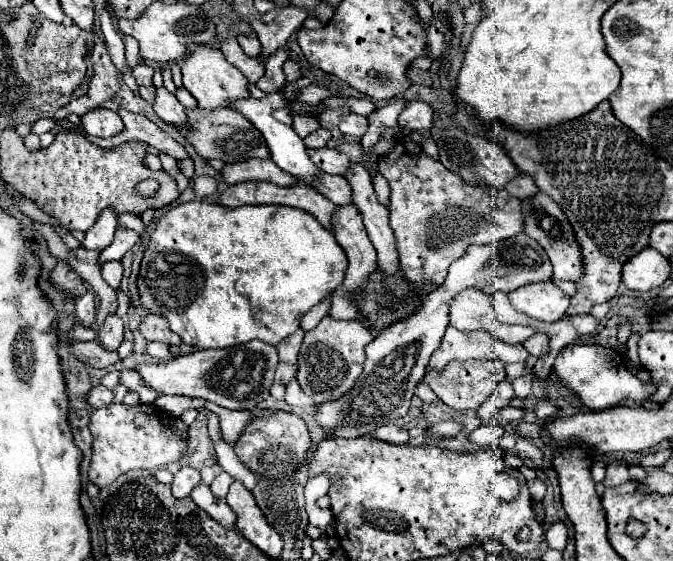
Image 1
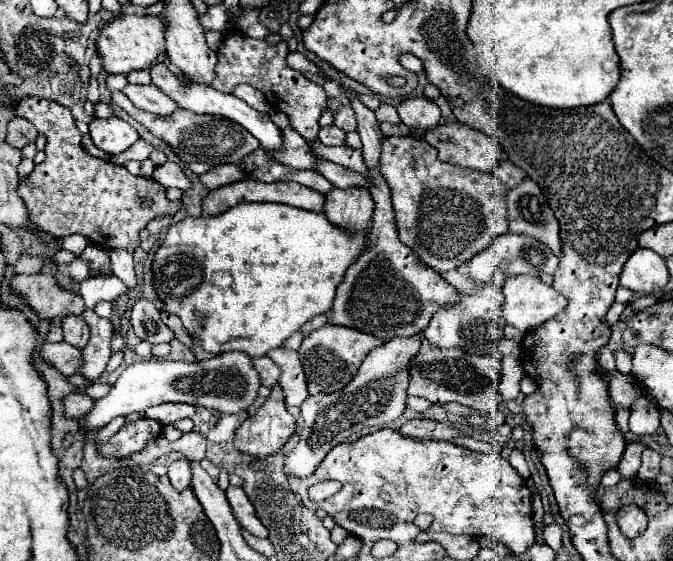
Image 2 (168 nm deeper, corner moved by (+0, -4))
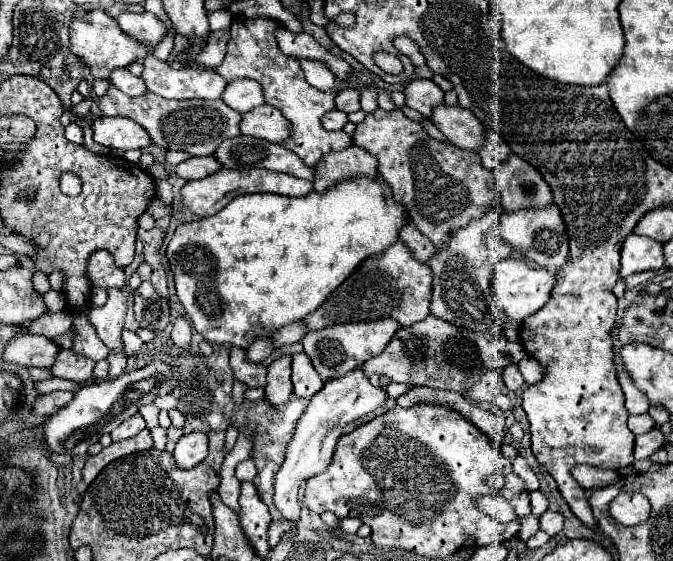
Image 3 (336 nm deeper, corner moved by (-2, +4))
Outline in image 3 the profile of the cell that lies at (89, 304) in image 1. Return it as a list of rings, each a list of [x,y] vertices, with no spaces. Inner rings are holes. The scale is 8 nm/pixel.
[[[85,313],[73,315],[73,329],[77,329],[77,335],[79,335],[73,345],[73,353],[87,357],[87,359],[93,359],[93,361],[107,359],[109,349],[101,341],[97,341],[97,333],[93,327],[89,327]]]

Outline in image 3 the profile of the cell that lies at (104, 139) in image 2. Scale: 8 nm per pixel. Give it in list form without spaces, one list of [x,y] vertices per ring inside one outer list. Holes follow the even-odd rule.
[[[97,117],[93,121],[93,139],[111,149],[145,149],[151,145],[149,133],[125,117]]]

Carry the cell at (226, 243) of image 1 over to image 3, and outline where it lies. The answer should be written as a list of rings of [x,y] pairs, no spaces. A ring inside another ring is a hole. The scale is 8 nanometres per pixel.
[[[355,177],[339,181],[323,193],[311,191],[305,197],[239,195],[217,215],[179,225],[167,245],[167,257],[175,275],[177,297],[205,341],[247,349],[257,337],[271,337],[283,325],[313,313],[367,257],[377,257],[393,245],[405,223],[405,207],[393,201],[391,187],[385,181]]]

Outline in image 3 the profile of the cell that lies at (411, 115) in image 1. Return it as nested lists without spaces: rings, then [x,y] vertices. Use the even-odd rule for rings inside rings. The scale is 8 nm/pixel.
[[[413,79],[407,87],[405,87],[405,97],[407,97],[407,105],[419,113],[423,113],[425,117],[431,115],[433,105],[443,103],[443,91],[431,81],[431,79]]]

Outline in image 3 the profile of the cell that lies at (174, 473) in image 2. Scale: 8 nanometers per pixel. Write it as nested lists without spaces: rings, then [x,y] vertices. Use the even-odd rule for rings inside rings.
[[[189,433],[177,441],[173,455],[181,469],[191,469],[193,465],[201,463],[207,457],[207,449],[209,449],[207,433]]]

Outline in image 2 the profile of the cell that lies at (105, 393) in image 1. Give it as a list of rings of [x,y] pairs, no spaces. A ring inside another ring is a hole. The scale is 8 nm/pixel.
[[[71,393],[65,399],[65,415],[81,419],[93,409],[93,405],[95,405],[93,397],[89,397],[85,393]]]

